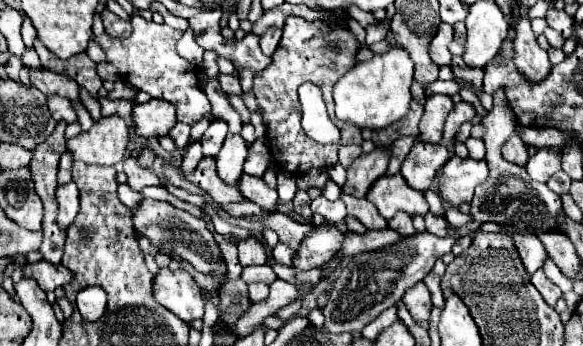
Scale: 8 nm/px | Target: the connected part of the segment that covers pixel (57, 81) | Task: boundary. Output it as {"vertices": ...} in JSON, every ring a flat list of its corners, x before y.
{"vertices":[[26,66,26,70,30,72,30,82,42,92,42,94,60,94,64,98,78,98,78,84,72,80,72,78,66,78,66,74,58,74,54,70,48,70,48,68,30,68]]}

